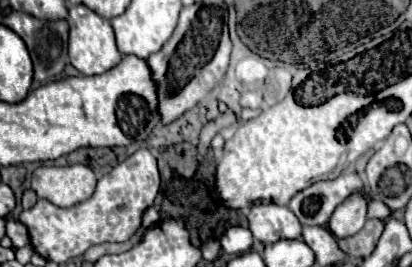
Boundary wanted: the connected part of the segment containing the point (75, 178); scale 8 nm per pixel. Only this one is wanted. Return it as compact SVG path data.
M88 165L38 167L32 173L32 189L58 207L74 207L94 193L96 175Z

